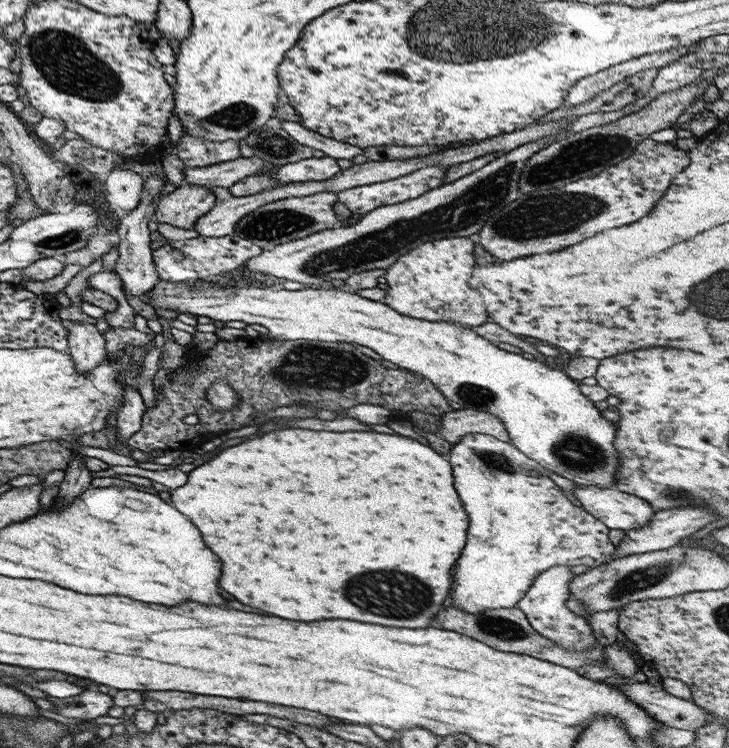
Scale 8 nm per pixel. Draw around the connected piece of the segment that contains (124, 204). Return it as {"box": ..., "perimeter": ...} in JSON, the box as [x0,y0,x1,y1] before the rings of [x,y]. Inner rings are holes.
{"box":[101,167,143,211],"perimeter":[[[113,167],[101,179],[105,189],[105,200],[112,208],[129,211],[139,204],[143,181],[137,173]]]}

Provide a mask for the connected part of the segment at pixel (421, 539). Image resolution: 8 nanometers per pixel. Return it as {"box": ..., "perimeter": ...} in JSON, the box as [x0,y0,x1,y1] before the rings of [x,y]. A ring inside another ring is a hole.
{"box":[169,428,469,628],"perimeter":[[[303,428],[275,430],[261,438],[225,448],[213,460],[191,470],[187,473],[187,484],[170,490],[169,500],[175,510],[179,510],[199,528],[205,546],[219,558],[219,588],[245,606],[287,620],[343,618],[399,628],[429,626],[429,620],[441,610],[443,600],[448,597],[451,584],[449,570],[459,558],[461,548],[465,546],[469,526],[467,514],[459,506],[459,496],[451,484],[451,468],[447,460],[415,440],[379,432],[315,432]]]}

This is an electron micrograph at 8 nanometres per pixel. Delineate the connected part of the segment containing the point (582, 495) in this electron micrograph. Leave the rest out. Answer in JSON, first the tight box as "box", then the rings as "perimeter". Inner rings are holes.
{"box":[571,485,654,530],"perimeter":[[[577,485],[571,489],[573,496],[581,503],[581,508],[591,516],[594,516],[596,520],[602,522],[607,526],[607,529],[632,530],[633,528],[640,528],[644,526],[654,514],[654,509],[650,504],[647,504],[645,500],[641,500],[639,497],[619,492],[619,490],[613,487],[601,488],[595,485]]]}

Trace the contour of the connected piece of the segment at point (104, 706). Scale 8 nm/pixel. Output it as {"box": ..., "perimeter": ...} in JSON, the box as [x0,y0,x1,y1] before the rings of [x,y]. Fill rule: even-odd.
{"box":[44,690,113,719],"perimeter":[[[83,690],[77,696],[67,698],[53,698],[44,695],[52,703],[53,712],[69,718],[90,719],[105,716],[107,710],[113,706],[113,699],[109,694],[93,690]]]}

